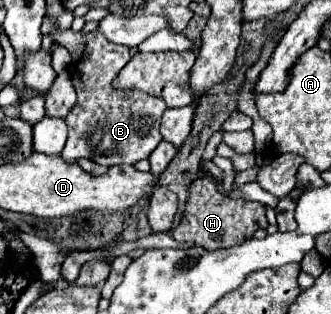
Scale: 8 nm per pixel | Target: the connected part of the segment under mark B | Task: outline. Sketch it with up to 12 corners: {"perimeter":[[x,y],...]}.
{"perimeter":[[42,32],[68,48],[78,102],[66,162],[136,164],[162,140],[166,104],[118,92],[126,46],[100,32]]}

